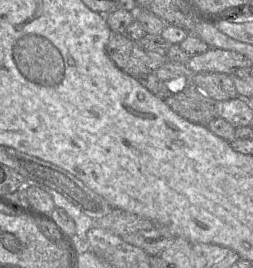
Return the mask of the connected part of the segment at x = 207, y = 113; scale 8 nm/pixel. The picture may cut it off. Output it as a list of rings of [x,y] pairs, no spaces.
[[[194,77],[190,86],[186,86],[181,92],[165,98],[165,102],[178,115],[198,125],[208,126],[218,118],[218,101],[201,92],[194,84]]]

